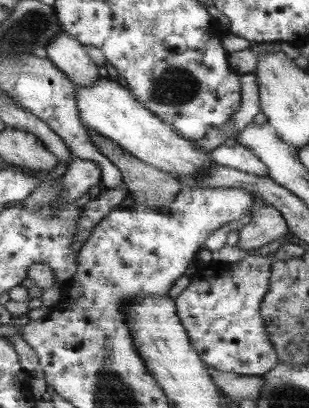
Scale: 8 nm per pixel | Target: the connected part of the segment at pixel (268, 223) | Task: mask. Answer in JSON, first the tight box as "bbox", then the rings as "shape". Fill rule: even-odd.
{"bbox":[238,204,290,252],"shape":[[[264,204],[251,212],[251,218],[240,229],[238,247],[255,252],[288,233],[290,227],[283,214],[276,207]]]}

